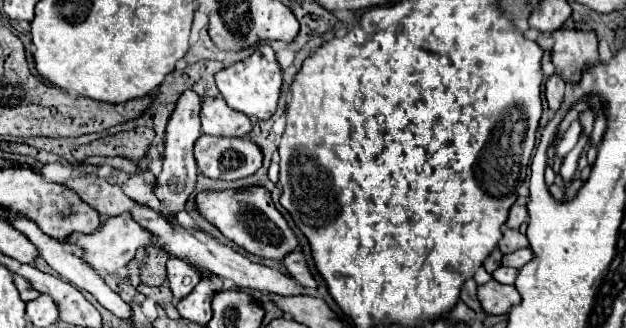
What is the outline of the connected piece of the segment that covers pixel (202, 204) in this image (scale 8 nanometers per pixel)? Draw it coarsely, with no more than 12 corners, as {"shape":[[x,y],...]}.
{"shape":[[263,186],[203,190],[195,204],[227,240],[281,260],[299,246]]}

